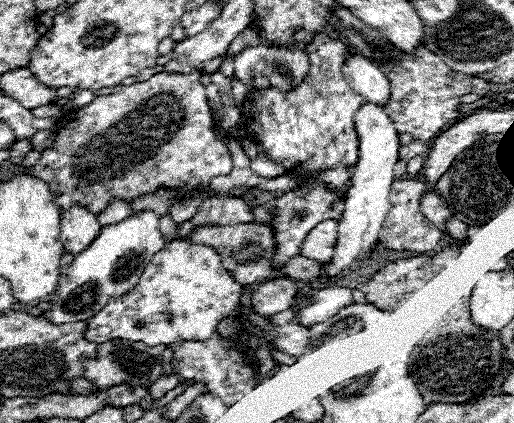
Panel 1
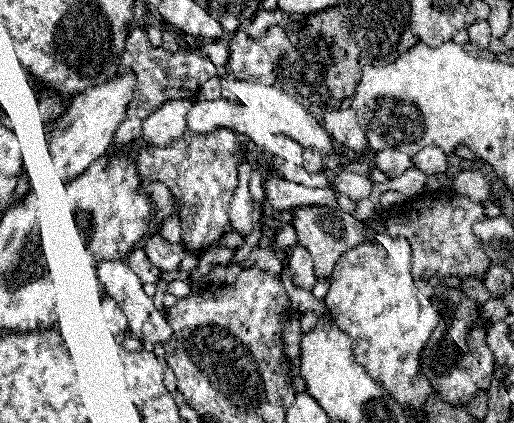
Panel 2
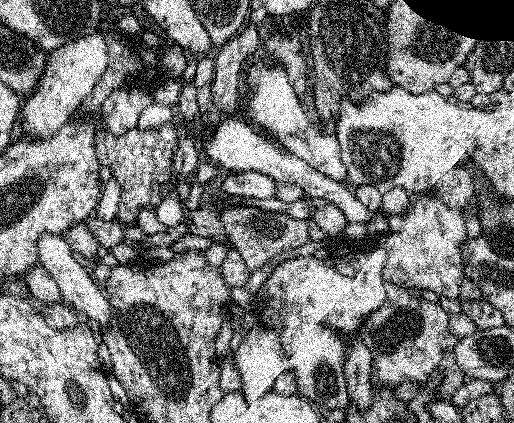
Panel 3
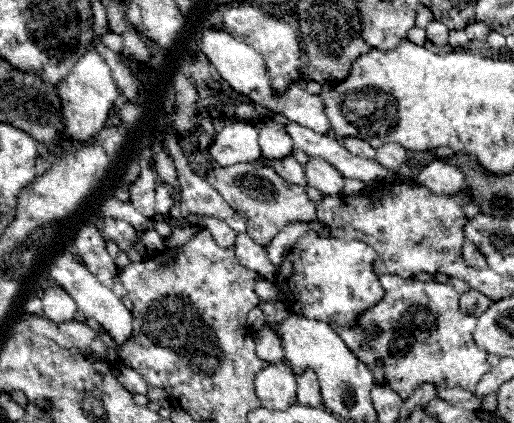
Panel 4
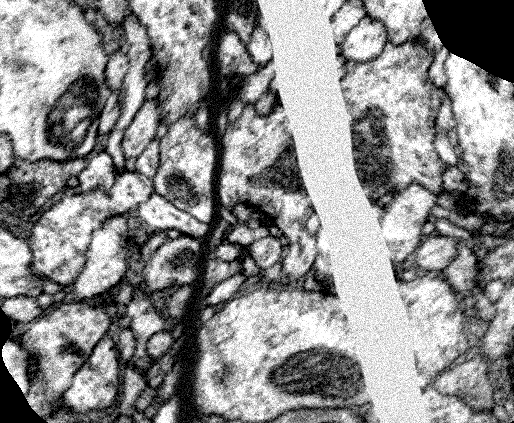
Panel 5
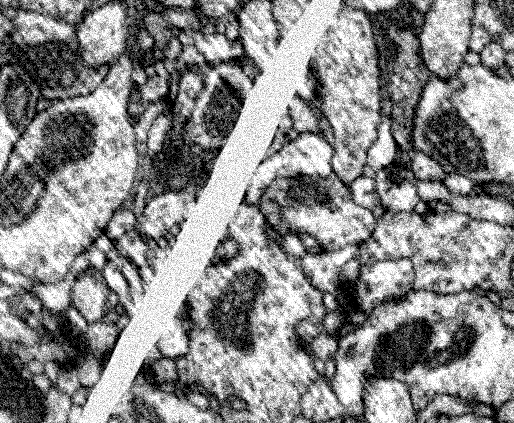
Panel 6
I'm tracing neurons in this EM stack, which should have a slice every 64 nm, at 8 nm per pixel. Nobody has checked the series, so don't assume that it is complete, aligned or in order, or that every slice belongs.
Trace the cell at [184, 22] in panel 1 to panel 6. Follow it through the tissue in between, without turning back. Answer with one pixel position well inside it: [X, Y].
[89, 295]

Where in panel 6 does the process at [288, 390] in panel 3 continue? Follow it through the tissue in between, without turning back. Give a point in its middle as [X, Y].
[439, 345]

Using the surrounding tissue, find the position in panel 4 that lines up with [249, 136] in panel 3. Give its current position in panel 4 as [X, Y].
[231, 91]

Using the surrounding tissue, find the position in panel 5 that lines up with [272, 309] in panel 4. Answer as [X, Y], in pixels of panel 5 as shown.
[249, 98]

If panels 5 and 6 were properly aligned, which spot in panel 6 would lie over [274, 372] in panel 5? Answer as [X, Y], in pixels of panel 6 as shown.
[44, 173]

